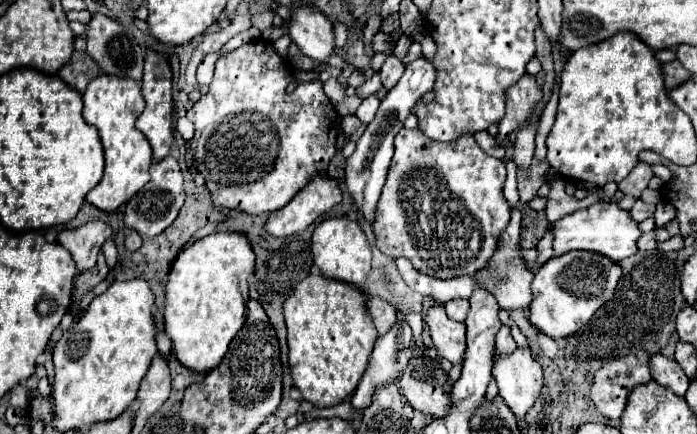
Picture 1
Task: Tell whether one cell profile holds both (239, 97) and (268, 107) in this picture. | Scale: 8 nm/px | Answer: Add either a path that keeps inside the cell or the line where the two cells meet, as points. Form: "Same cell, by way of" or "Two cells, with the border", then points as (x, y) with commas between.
Same cell, by way of (254, 96)

